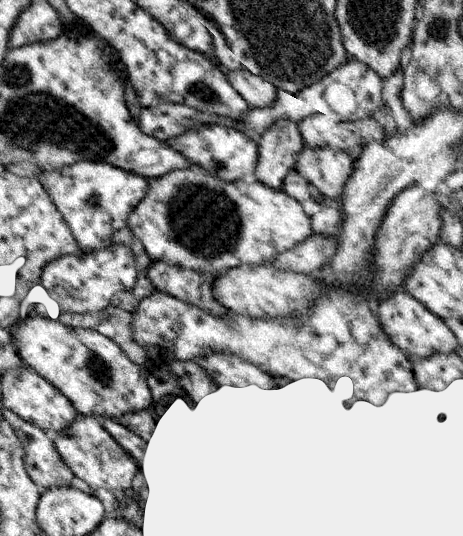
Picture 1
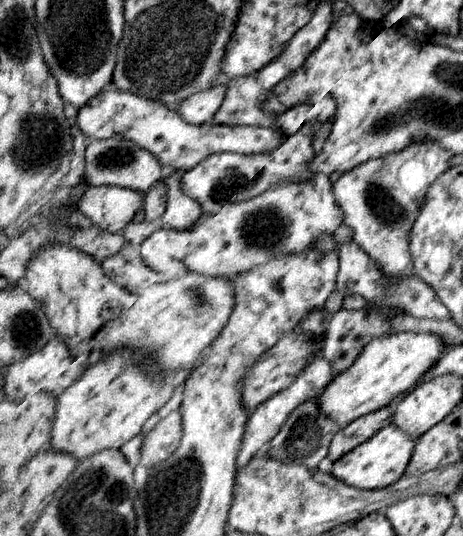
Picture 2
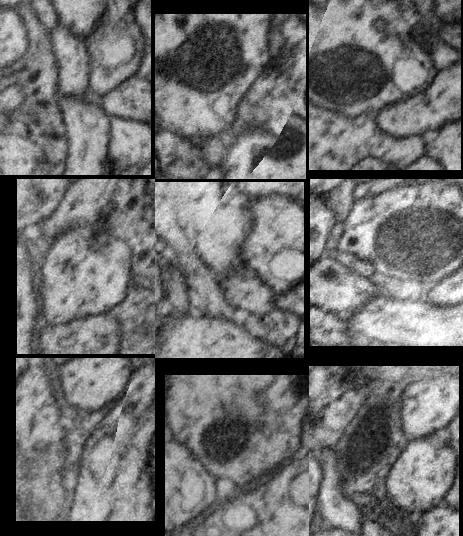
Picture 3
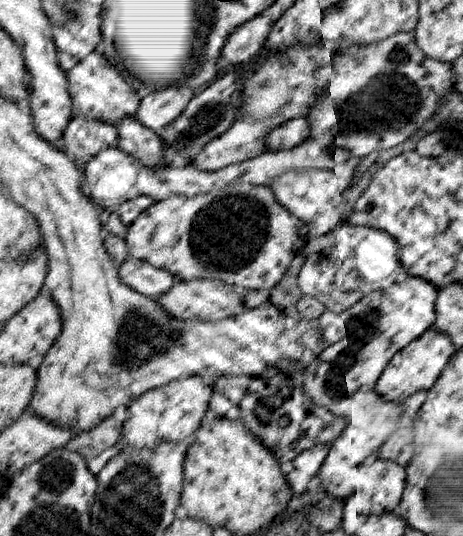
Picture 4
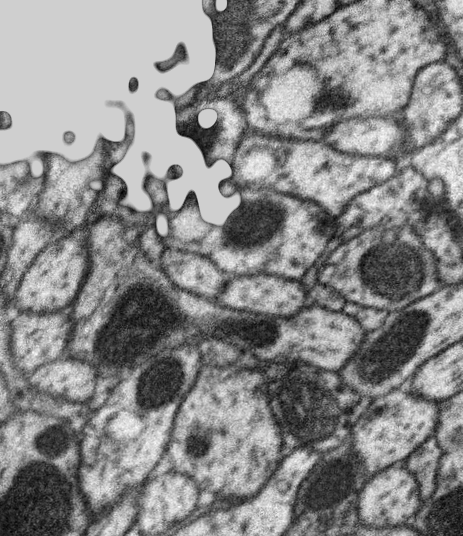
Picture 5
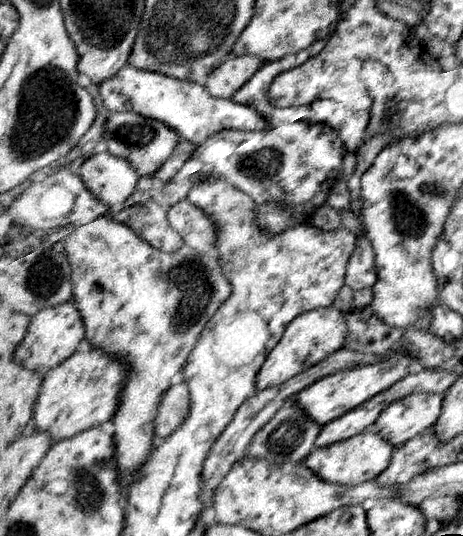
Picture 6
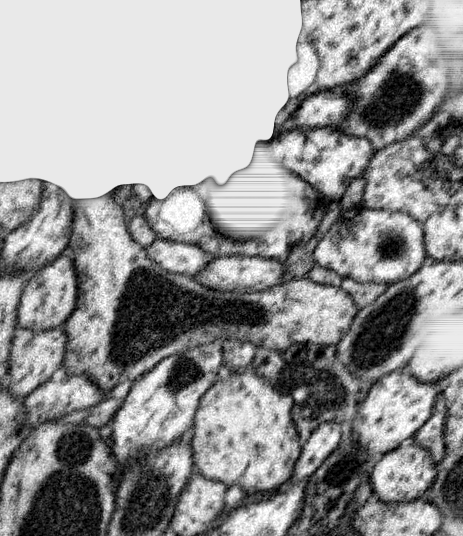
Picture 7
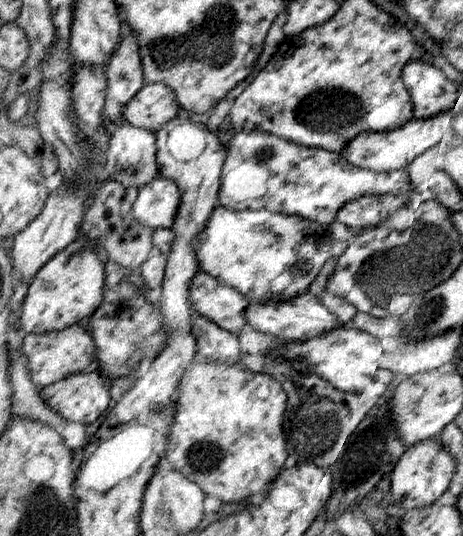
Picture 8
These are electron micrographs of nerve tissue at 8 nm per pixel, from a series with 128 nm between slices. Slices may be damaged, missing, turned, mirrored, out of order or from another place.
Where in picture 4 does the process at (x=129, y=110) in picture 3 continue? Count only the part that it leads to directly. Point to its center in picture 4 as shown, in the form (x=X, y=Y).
(x=162, y=109)

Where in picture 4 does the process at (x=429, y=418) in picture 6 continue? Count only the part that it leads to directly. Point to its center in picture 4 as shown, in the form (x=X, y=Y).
(x=416, y=370)

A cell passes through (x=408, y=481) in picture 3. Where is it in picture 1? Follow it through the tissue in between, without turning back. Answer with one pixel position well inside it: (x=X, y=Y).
(x=66, y=515)

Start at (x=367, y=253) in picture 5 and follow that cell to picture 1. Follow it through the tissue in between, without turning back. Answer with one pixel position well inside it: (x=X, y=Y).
(x=81, y=284)

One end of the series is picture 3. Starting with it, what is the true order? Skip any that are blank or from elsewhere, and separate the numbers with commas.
3, 8, 5, 7, 4, 1, 2, 6

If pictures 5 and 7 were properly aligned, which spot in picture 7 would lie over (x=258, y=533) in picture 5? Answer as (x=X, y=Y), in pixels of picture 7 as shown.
(x=286, y=515)

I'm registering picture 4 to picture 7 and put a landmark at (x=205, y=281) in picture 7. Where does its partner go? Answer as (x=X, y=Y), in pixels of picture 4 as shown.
(x=189, y=307)

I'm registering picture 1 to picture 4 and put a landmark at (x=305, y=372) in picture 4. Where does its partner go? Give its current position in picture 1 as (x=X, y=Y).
(x=132, y=362)

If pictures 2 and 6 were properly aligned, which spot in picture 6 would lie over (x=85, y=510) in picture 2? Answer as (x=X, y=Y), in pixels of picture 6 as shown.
(x=71, y=476)

